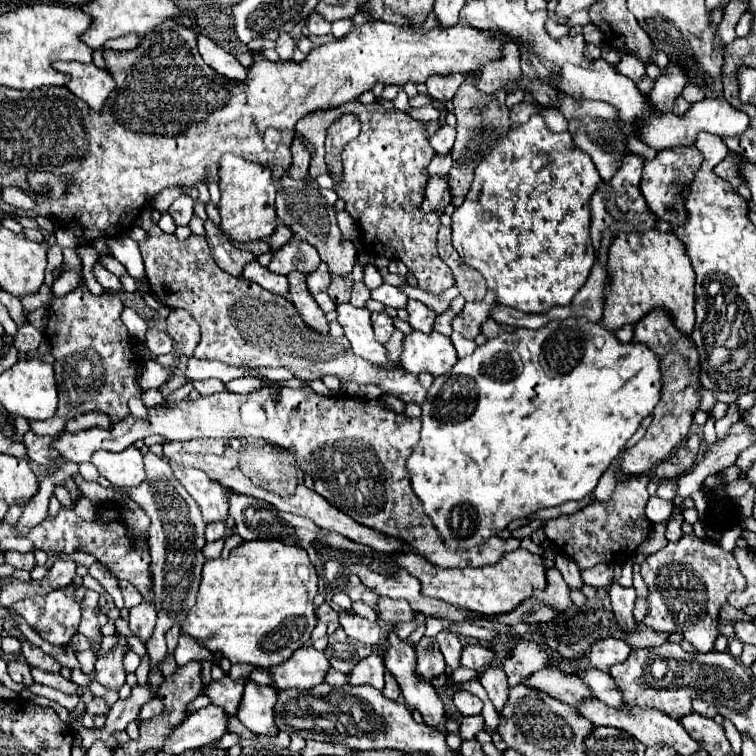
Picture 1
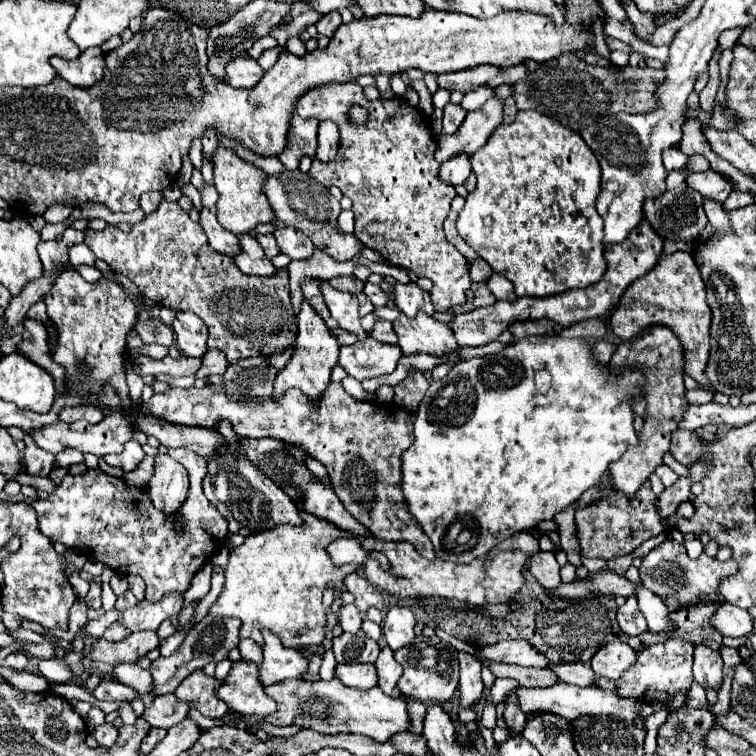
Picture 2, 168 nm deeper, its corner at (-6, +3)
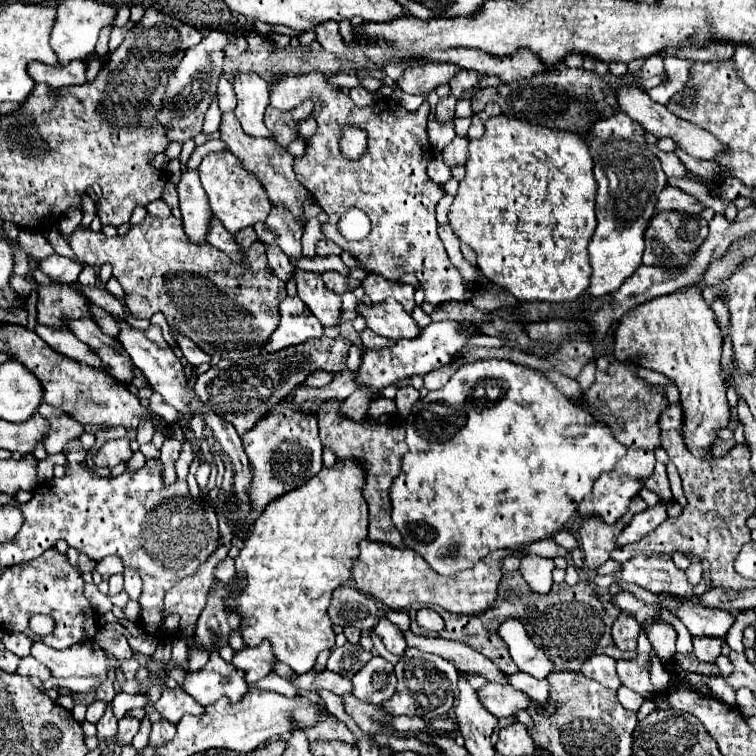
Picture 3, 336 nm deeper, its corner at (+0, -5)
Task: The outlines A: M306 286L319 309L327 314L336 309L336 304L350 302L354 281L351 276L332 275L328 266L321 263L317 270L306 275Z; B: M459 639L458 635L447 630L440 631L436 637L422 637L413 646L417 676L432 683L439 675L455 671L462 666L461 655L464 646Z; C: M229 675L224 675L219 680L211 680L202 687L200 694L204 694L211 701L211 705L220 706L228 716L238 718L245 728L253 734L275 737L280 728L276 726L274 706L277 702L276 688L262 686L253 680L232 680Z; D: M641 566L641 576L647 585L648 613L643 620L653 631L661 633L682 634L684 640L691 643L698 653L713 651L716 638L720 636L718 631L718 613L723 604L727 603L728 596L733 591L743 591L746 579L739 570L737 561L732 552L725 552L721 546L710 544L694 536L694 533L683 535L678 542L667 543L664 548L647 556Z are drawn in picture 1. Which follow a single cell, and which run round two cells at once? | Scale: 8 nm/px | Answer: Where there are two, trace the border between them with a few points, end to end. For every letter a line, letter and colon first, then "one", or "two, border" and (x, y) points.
A: two, border (332, 275), (327, 286), (327, 293), (335, 305)
B: two, border (436, 637), (438, 648), (448, 670)
C: two, border (246, 680), (243, 685), (239, 705), (236, 709), (236, 715)
D: one

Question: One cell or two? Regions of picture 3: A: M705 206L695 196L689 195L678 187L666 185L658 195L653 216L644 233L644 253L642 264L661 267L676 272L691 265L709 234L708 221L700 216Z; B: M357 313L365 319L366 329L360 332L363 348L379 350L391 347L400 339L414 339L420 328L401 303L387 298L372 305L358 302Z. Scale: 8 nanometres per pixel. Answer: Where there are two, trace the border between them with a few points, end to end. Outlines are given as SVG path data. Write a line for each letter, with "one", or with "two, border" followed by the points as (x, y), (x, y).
A: two, border (699, 215), (662, 210), (653, 216)
B: two, border (367, 328), (389, 338), (393, 342)

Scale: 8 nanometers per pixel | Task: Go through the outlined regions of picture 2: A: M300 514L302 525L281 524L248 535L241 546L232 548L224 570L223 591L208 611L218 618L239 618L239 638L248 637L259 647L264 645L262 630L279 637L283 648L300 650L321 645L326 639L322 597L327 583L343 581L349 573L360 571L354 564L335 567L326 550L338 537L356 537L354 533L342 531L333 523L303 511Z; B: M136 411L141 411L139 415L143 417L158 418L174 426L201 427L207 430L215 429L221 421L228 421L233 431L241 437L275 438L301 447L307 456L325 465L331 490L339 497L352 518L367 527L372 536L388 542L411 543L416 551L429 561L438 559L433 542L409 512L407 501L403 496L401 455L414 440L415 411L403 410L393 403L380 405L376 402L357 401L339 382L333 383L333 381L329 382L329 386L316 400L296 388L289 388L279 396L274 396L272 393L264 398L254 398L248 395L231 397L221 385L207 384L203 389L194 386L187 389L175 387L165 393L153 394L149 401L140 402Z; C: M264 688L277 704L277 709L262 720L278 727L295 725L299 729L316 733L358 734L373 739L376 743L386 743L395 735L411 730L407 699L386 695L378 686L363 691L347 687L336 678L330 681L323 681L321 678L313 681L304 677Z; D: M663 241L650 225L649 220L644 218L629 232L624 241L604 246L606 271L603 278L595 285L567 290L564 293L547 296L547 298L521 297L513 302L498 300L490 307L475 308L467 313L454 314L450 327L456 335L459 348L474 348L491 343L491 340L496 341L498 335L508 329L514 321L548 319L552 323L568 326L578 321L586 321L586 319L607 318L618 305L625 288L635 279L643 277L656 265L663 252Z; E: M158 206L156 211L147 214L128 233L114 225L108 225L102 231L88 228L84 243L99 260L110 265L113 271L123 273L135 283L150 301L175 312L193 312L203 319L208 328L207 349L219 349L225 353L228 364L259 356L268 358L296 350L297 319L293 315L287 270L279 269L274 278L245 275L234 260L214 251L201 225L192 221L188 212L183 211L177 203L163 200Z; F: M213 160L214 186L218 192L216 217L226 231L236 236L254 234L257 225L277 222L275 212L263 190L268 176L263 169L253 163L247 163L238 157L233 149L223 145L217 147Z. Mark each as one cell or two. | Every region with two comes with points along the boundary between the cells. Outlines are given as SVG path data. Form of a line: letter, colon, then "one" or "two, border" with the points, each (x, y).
A: one
B: one
C: one
D: one
E: one
F: one

